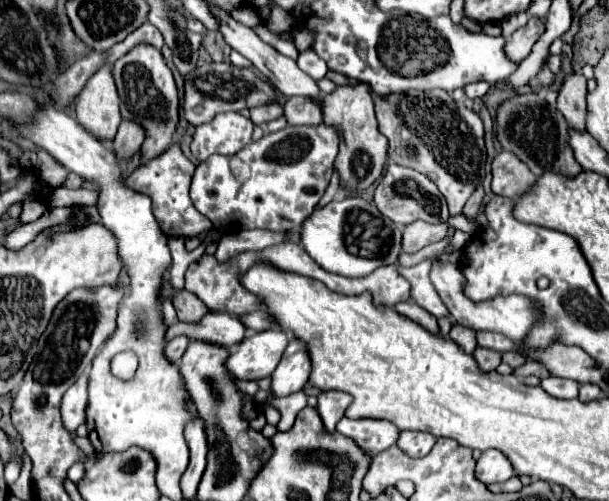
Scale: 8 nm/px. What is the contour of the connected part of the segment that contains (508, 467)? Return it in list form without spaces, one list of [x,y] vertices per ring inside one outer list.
[[[486,450],[476,466],[476,476],[484,484],[494,484],[494,482],[504,482],[516,474],[514,466],[510,460],[500,452],[500,450]]]

